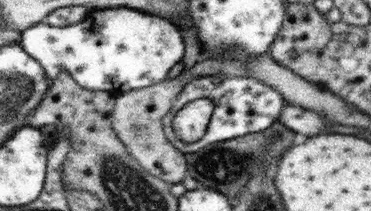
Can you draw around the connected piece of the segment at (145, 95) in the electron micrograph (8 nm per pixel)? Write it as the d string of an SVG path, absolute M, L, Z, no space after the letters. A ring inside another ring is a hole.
M200 58L188 71L179 74L170 81L162 81L146 88L130 90L116 97L116 107L113 109L112 128L116 130L117 137L125 146L126 153L138 162L142 169L146 170L153 178L169 184L182 181L184 173L187 173L188 163L184 163L184 157L178 153L178 149L168 141L164 134L164 117L170 112L177 96L183 87L192 79L207 75L222 74L226 77L247 77L248 74L238 60L222 61L220 59Z

